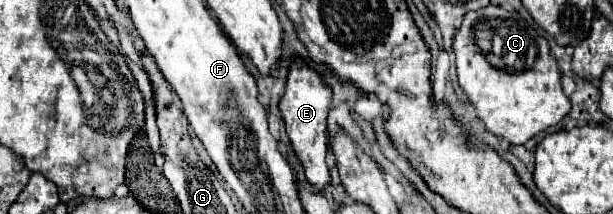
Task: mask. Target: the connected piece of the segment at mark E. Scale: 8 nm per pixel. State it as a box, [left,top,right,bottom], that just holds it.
[279,58,331,190]

